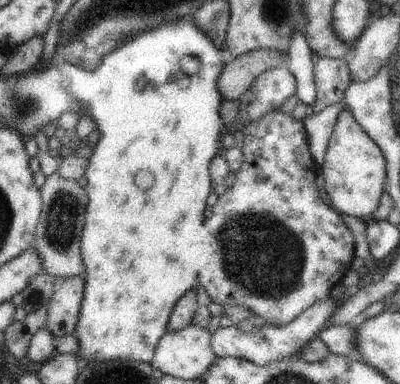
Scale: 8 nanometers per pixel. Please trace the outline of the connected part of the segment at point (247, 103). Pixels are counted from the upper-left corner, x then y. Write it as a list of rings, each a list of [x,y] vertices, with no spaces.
[[[287,67],[270,69],[258,75],[251,84],[250,90],[239,97],[240,111],[246,120],[257,121],[269,112],[280,110],[281,106],[294,95],[296,95],[296,79]]]

